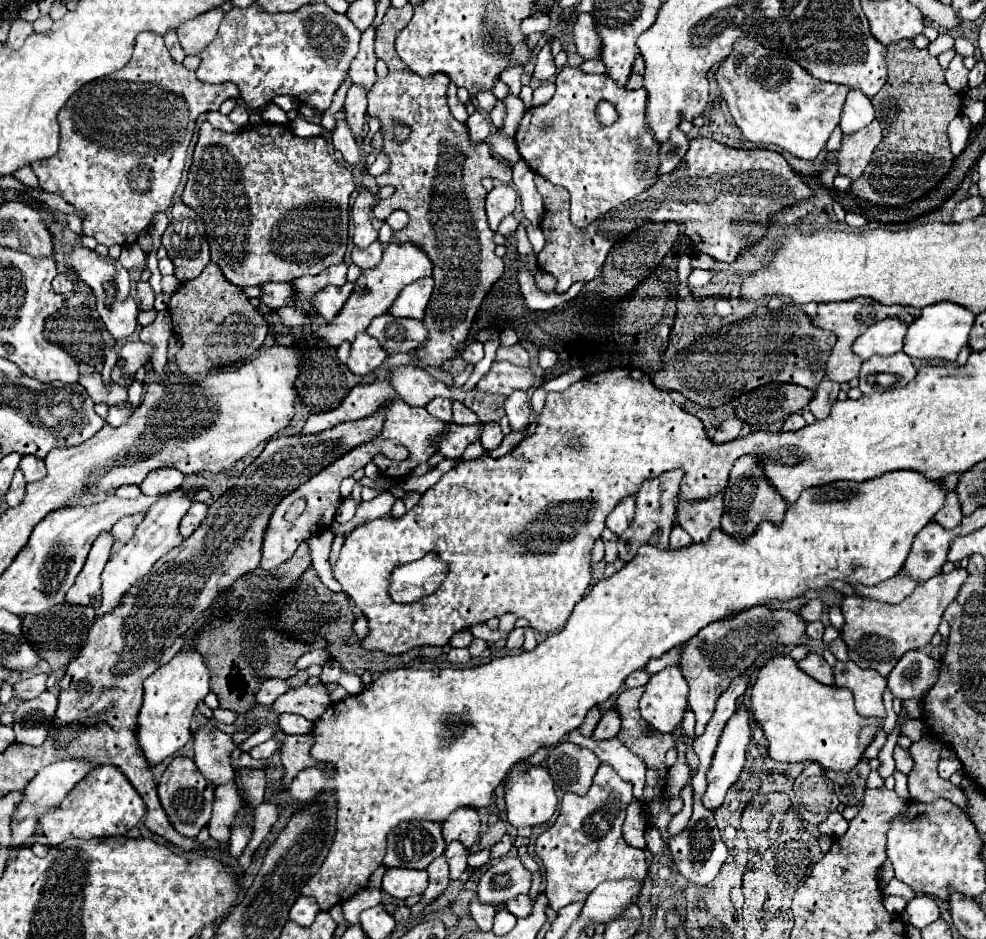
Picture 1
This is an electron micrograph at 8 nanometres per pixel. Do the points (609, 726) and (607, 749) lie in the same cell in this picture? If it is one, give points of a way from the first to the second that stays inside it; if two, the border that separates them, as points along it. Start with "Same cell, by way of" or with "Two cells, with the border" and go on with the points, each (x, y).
Two cells, with the border (592, 737), (595, 737), (597, 740), (608, 740), (614, 737), (618, 737)

